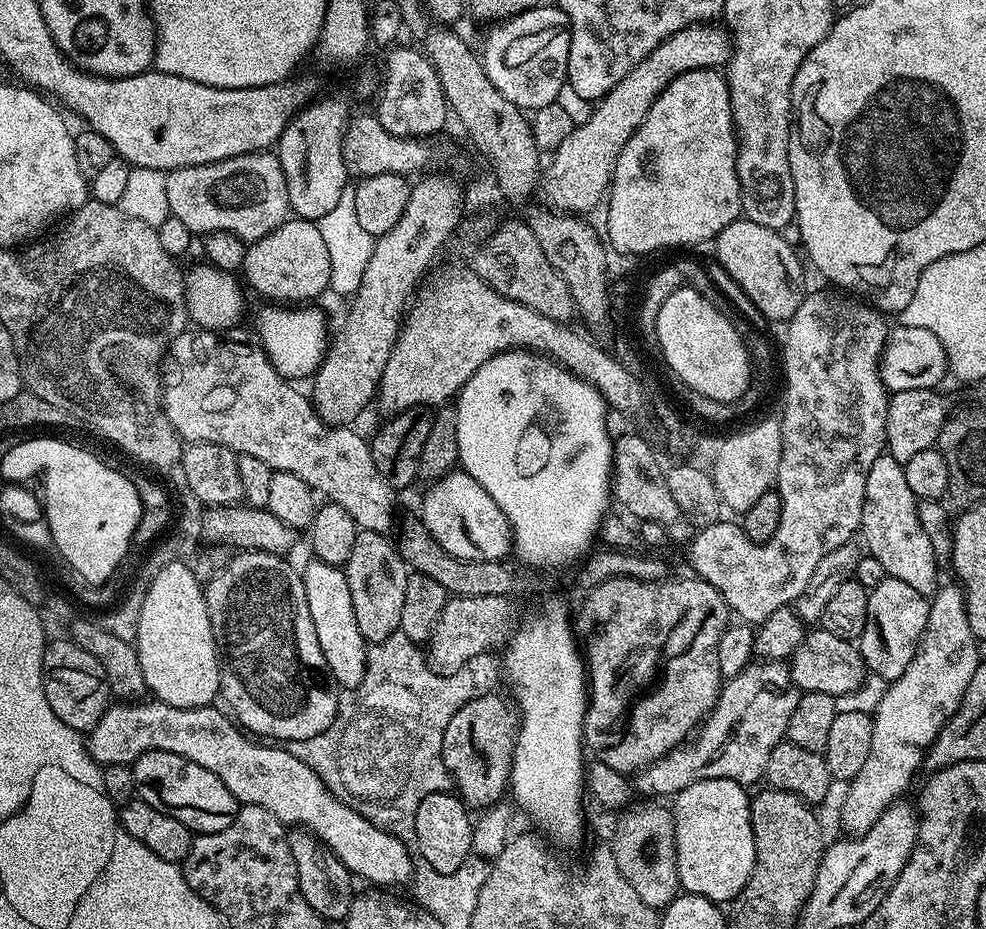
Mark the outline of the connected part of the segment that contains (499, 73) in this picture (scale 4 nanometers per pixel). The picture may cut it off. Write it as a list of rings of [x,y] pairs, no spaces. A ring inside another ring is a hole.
[[[537,6],[525,12],[519,12],[518,15],[489,28],[492,29],[489,30],[488,37],[484,40],[482,63],[492,85],[505,94],[545,92],[548,98],[556,97],[559,88],[566,82],[568,51],[572,41],[572,33],[568,30],[568,19],[562,9],[555,6],[549,6],[549,8]]]

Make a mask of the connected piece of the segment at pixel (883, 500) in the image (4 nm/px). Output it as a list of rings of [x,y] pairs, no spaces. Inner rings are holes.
[[[879,456],[874,466],[870,466],[870,474],[866,474],[860,532],[864,536],[863,547],[867,555],[878,558],[887,575],[898,578],[898,582],[906,582],[906,586],[918,590],[918,594],[931,597],[938,588],[938,569],[934,546],[930,546],[930,538],[926,538],[926,530],[922,530],[922,522],[918,522],[917,503],[915,494],[906,483],[904,465],[893,456]]]

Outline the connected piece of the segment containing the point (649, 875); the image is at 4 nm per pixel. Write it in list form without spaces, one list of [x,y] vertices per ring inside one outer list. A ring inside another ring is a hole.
[[[640,800],[630,804],[616,818],[612,840],[608,842],[626,882],[637,891],[642,902],[657,910],[666,908],[680,890],[672,811],[667,805],[660,804],[663,803],[656,800]]]

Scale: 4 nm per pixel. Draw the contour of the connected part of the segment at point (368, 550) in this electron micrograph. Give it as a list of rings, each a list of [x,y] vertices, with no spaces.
[[[357,531],[350,558],[343,564],[350,586],[350,602],[354,602],[354,619],[369,645],[386,642],[390,634],[400,631],[402,605],[406,599],[406,582],[410,569],[400,556],[397,545],[383,532]]]

